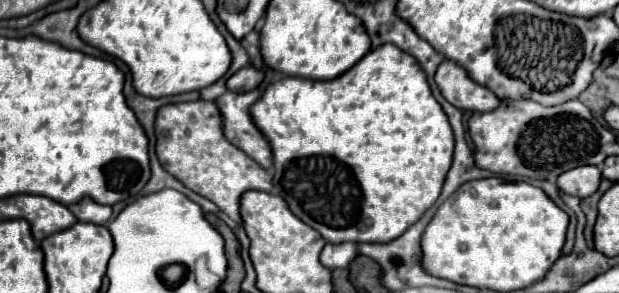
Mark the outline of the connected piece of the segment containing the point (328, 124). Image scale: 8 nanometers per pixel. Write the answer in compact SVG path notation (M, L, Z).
M390 43L382 45L378 49L372 49L352 69L348 69L346 73L342 73L340 77L330 79L330 81L312 81L312 79L300 79L300 77L278 79L268 85L262 99L258 99L250 111L252 111L254 123L268 139L272 153L274 153L272 193L280 195L288 203L290 211L300 221L304 221L306 225L316 229L328 243L346 243L346 241L386 243L386 241L392 241L394 237L400 237L410 225L414 225L422 217L422 213L428 207L432 207L436 203L436 199L440 195L440 187L444 185L444 179L452 167L450 157L454 155L454 135L452 135L448 117L446 117L446 113L442 113L442 107L438 105L438 101L434 101L432 91L426 81L426 75L422 73L416 59Z

